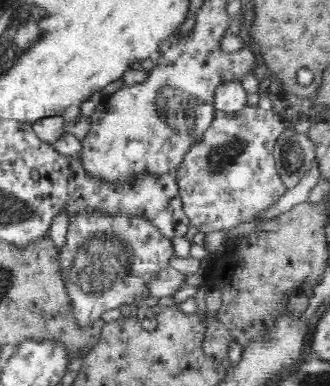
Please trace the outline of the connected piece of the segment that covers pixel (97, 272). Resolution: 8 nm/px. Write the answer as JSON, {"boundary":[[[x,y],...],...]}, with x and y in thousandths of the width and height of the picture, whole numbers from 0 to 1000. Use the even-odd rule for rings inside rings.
{"boundary":[[[285,541],[273,549],[239,544],[209,565],[209,583],[200,593],[197,635],[179,645],[179,687],[185,702],[203,702],[209,728],[197,731],[212,785],[212,816],[224,826],[230,852],[258,858],[282,837],[309,829],[312,811],[361,801],[373,790],[415,790],[415,775],[445,775],[452,769],[452,728],[476,723],[482,707],[518,689],[518,671],[533,666],[530,635],[515,617],[494,609],[488,596],[439,560],[439,554],[379,554],[355,549],[330,554],[324,544]],[[233,702],[239,702],[239,738],[252,723],[252,749],[233,749]]]}

